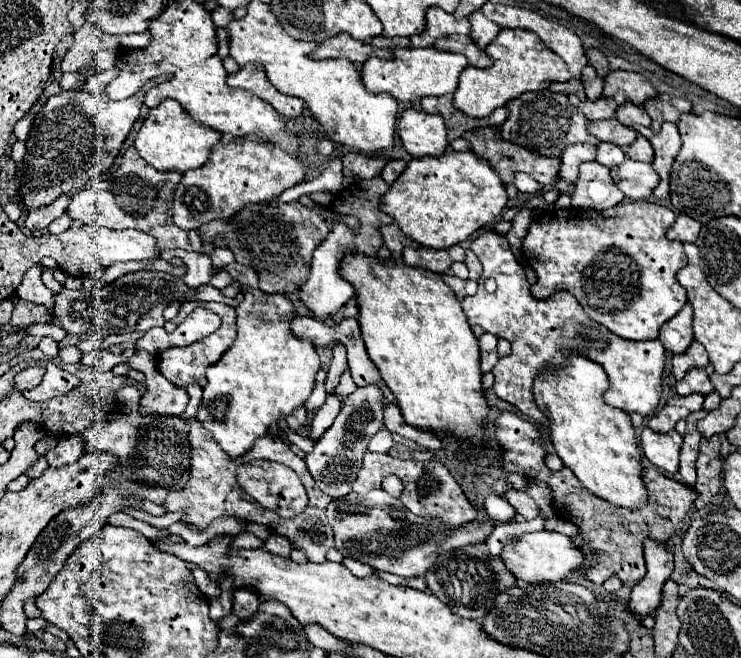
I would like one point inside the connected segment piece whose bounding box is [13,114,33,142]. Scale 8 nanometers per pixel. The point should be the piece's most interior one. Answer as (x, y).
(21, 132)

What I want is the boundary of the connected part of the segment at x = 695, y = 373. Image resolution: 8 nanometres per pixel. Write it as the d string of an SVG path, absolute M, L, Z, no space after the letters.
M689 370L689 374L681 382L677 382L677 394L679 396L689 396L693 392L703 394L703 396L713 392L713 384L711 384L705 370Z

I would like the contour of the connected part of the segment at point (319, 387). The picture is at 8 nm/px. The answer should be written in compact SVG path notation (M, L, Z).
M321 368L321 370L319 370L319 374L317 374L317 384L315 384L315 390L311 392L309 400L305 402L305 410L307 410L307 414L317 414L317 410L325 404L325 398L327 398L325 388L323 388L325 374L327 374L327 370L325 370L325 368Z

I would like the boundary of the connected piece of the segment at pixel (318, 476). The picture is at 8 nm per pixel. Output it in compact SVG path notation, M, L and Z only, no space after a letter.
M361 386L343 400L341 412L327 428L327 432L315 442L313 452L305 456L305 462L311 460L311 476L317 486L331 498L341 498L351 492L353 478L361 468L363 454L367 450L369 438L383 428L383 390L379 386Z

